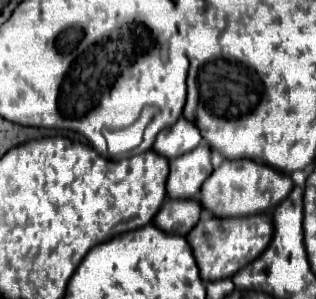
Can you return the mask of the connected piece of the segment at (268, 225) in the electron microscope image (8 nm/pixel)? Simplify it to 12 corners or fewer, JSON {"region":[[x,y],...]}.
{"region":[[204,212],[186,236],[204,280],[234,276],[270,246],[272,216]]}

